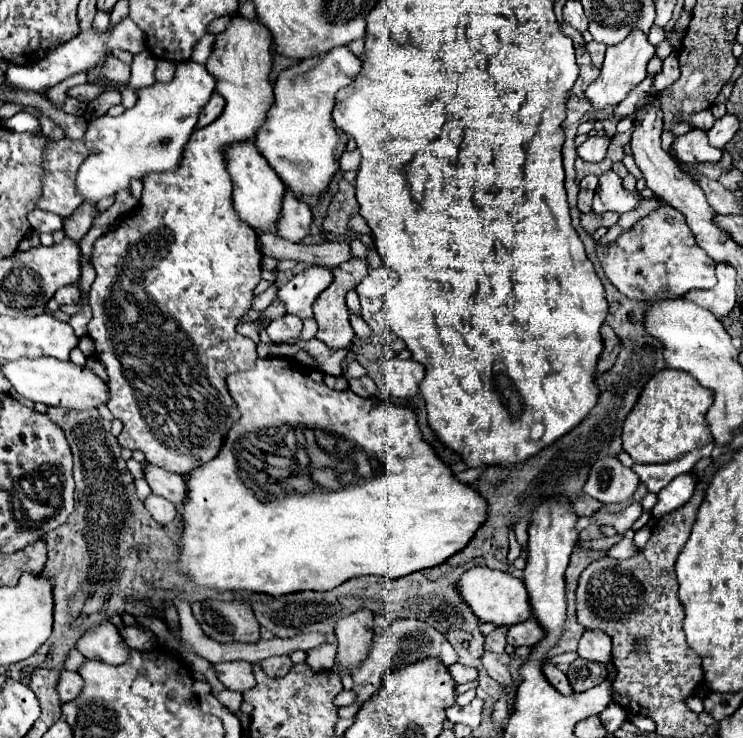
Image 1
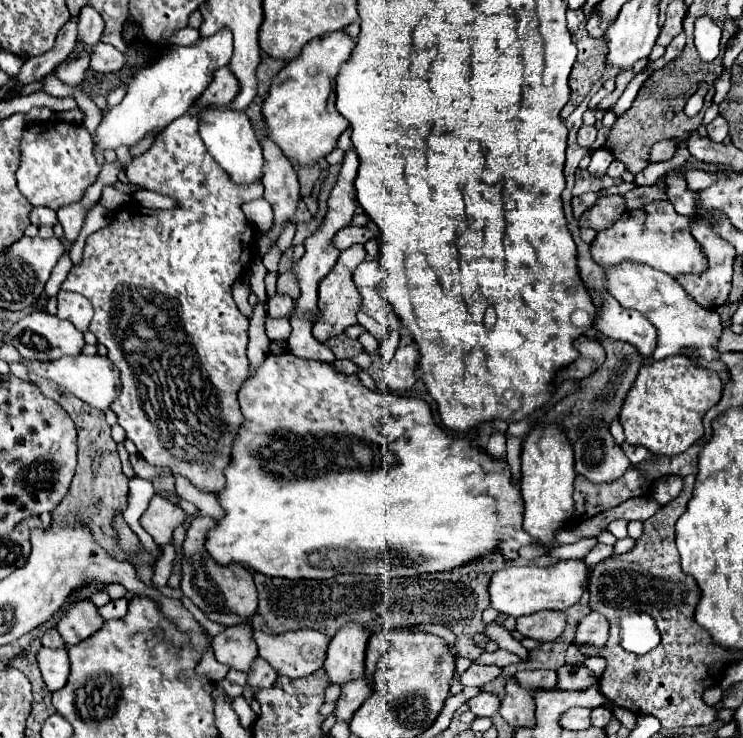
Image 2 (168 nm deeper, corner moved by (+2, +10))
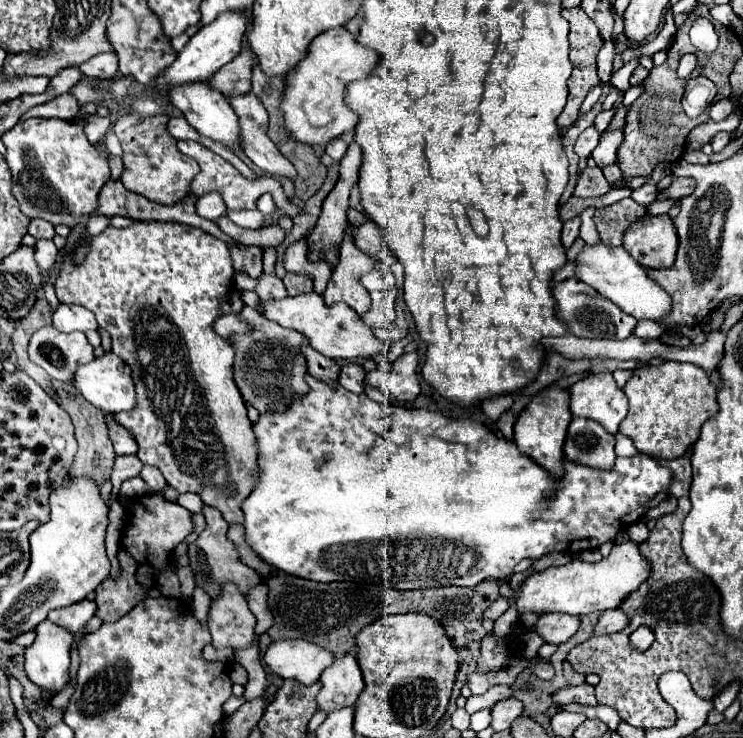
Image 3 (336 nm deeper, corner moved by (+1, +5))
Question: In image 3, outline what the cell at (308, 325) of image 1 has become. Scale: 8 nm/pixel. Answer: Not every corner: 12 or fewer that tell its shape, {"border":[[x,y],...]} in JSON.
{"border":[[237,313],[223,315],[215,321],[221,337],[245,333],[249,327]]}

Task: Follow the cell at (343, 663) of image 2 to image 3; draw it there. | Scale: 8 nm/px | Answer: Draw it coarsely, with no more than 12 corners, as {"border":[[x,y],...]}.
{"border":[[353,655],[323,671],[317,707],[351,707],[363,691]]}

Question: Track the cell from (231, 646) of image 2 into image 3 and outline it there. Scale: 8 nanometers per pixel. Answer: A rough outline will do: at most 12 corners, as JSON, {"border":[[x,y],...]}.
{"border":[[235,587],[209,605],[213,647],[243,649],[255,615]]}

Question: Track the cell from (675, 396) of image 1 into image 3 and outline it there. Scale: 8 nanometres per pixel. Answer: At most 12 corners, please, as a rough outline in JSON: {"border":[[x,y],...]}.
{"border":[[693,363],[641,367],[619,427],[639,453],[679,459],[719,411]]}

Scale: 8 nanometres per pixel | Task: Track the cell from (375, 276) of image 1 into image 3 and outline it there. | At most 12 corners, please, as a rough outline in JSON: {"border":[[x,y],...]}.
{"border":[[383,271],[367,273],[363,287],[373,291],[385,291],[389,287]]}

